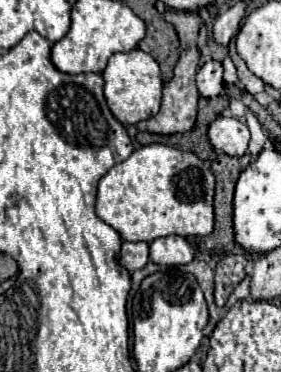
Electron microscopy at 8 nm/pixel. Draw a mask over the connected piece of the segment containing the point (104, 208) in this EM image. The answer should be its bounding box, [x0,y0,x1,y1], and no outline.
[96,143,214,241]

